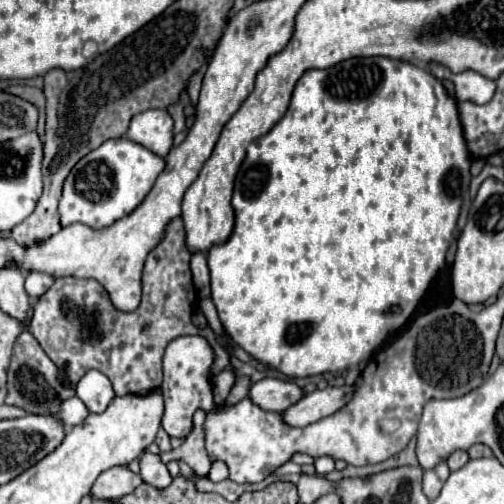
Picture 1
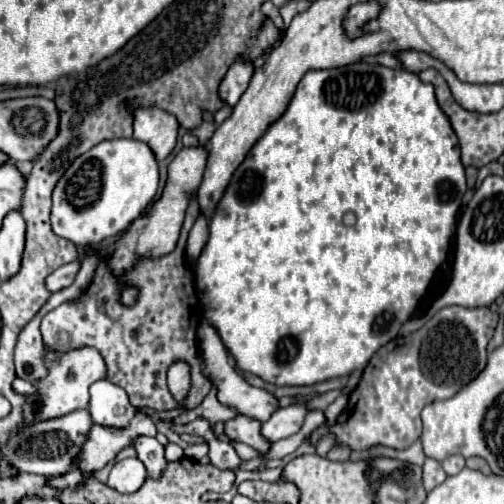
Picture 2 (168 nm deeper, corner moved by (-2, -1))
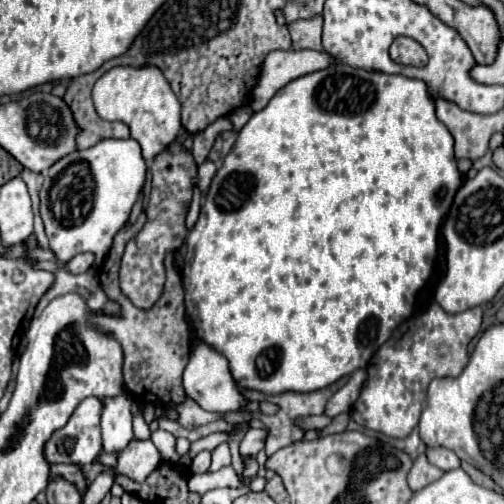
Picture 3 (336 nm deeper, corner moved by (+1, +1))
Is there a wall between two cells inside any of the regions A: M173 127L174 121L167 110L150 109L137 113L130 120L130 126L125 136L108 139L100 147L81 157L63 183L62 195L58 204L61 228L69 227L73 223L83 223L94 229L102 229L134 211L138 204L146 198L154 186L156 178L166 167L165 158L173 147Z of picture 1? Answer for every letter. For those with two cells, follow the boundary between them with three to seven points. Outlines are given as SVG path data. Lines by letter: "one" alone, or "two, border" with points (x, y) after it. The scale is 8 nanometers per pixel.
A: two, border (124, 136), (142, 144), (164, 158)

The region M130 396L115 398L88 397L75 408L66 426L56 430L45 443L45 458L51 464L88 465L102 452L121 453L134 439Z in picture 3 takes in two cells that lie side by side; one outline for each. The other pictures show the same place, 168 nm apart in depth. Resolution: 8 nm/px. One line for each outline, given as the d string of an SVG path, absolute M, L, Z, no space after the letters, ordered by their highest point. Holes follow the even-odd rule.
M120 394L102 399L101 414L102 452L121 453L134 439L130 396Z
M88 397L75 408L66 426L56 430L45 443L45 458L51 464L88 465L102 453L102 430L100 425L103 411L102 399Z

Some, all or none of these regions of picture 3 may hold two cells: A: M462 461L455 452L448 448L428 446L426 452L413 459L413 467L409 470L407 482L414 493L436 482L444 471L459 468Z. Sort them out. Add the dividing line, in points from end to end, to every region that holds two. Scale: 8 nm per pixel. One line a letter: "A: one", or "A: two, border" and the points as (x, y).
A: two, border (424, 453), (431, 463), (443, 471)

